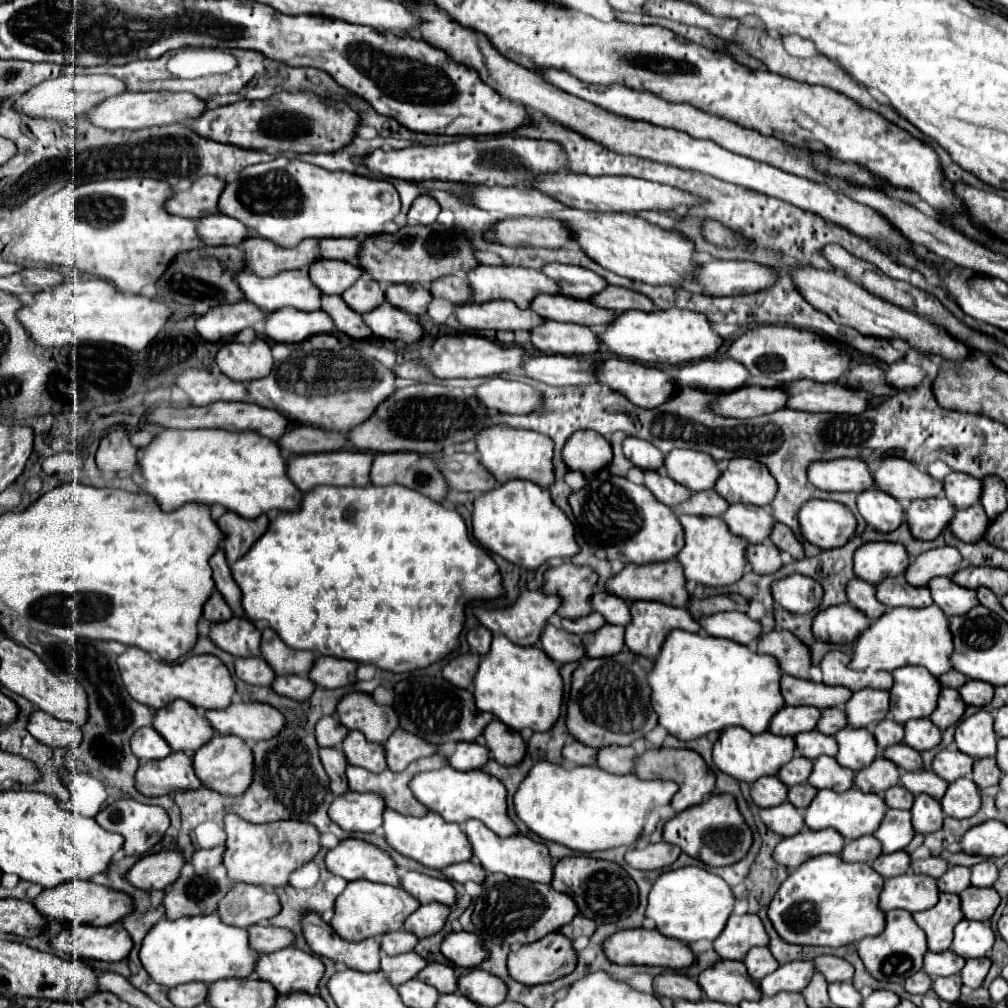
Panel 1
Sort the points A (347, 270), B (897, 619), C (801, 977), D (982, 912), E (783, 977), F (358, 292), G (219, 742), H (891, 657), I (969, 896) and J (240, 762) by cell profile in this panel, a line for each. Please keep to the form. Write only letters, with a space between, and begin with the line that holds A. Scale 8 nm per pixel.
A
B H
C E
D I
F
G J

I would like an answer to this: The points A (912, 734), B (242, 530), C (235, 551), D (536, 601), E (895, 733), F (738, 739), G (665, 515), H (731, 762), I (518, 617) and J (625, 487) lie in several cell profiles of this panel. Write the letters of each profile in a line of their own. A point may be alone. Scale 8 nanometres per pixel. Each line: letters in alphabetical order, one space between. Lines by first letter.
A
B C
D I
E
F H
G J

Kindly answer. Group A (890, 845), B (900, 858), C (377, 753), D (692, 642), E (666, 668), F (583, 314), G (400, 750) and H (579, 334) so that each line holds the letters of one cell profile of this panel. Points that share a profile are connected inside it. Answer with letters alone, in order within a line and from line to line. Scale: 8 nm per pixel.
A
B
C
D E
F
G
H

